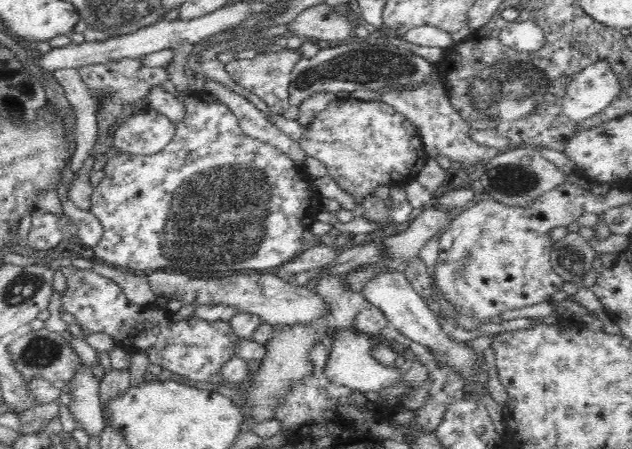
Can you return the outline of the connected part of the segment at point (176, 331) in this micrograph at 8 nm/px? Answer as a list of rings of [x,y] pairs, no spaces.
[[[72,265],[68,268],[62,269],[63,274],[66,276],[66,289],[62,294],[62,307],[64,311],[70,312],[76,318],[76,322],[83,328],[88,329],[89,331],[94,332],[103,332],[103,334],[107,334],[107,336],[111,336],[113,338],[113,342],[115,346],[121,347],[124,349],[130,350],[130,352],[145,352],[147,354],[149,360],[153,364],[158,364],[161,368],[165,368],[165,370],[170,370],[171,372],[175,372],[175,374],[179,374],[179,376],[183,376],[183,378],[187,378],[187,380],[193,380],[193,382],[211,382],[211,384],[223,384],[224,380],[223,375],[221,375],[221,368],[223,368],[223,364],[227,362],[227,360],[231,360],[231,358],[235,358],[235,348],[237,348],[237,344],[239,344],[240,336],[235,333],[233,327],[231,327],[231,323],[229,321],[215,321],[209,322],[205,319],[197,318],[197,317],[187,317],[184,320],[179,320],[174,322],[172,318],[173,312],[168,311],[167,309],[159,309],[153,304],[149,305],[137,305],[133,304],[127,299],[127,296],[123,293],[123,290],[115,283],[113,280],[99,275],[95,273],[93,269],[91,270],[79,270],[79,268],[75,268]]]

